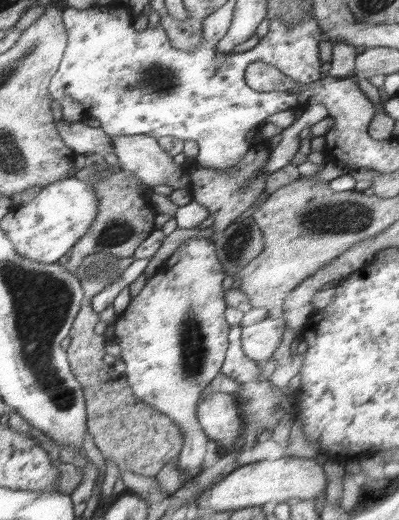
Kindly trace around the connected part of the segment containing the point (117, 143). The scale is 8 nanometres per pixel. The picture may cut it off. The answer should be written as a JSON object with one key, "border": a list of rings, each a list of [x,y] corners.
{"border":[[[118,135],[114,139],[114,153],[120,157],[120,167],[136,173],[144,185],[156,187],[156,185],[170,185],[174,191],[178,189],[188,189],[190,191],[190,169],[184,169],[174,163],[172,155],[160,145],[158,137],[148,137],[148,135]]]}

